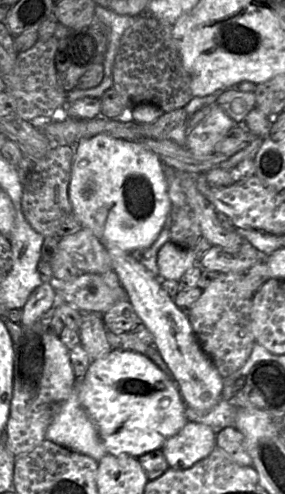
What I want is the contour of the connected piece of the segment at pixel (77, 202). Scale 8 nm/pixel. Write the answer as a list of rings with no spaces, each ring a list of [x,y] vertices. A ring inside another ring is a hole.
[[[107,134],[82,139],[73,149],[69,199],[72,212],[82,227],[90,230],[104,245],[115,245],[126,252],[152,245],[172,207],[167,192],[165,166],[159,156],[138,141]]]

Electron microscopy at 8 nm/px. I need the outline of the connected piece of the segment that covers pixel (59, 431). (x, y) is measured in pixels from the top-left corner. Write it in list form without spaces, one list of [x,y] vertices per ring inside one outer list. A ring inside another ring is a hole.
[[[77,384],[47,428],[45,438],[96,461],[108,454],[95,424],[79,401]]]

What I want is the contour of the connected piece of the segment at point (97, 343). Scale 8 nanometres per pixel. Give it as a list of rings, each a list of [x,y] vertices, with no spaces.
[[[82,312],[82,323],[78,331],[80,345],[91,360],[105,356],[113,349],[107,338],[102,315],[103,313]]]

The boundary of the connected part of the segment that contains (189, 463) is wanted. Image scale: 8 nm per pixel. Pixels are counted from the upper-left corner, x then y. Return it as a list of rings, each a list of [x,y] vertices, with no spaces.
[[[188,421],[161,447],[170,468],[187,470],[206,458],[216,446],[216,433],[203,423]]]

